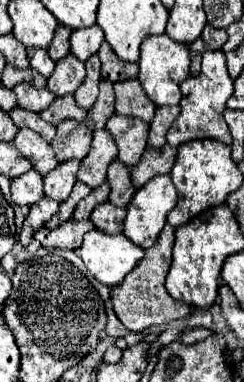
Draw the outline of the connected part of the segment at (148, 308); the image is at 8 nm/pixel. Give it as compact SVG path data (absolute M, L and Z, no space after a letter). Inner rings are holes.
M167 224L161 230L157 242L145 250L141 264L137 264L137 268L133 268L133 272L129 272L129 276L125 276L125 280L117 288L111 288L111 302L113 302L115 314L123 322L123 326L131 332L141 332L149 326L181 320L181 318L187 318L191 312L189 304L173 300L165 290L165 276L171 268L173 240L175 240L175 228Z

